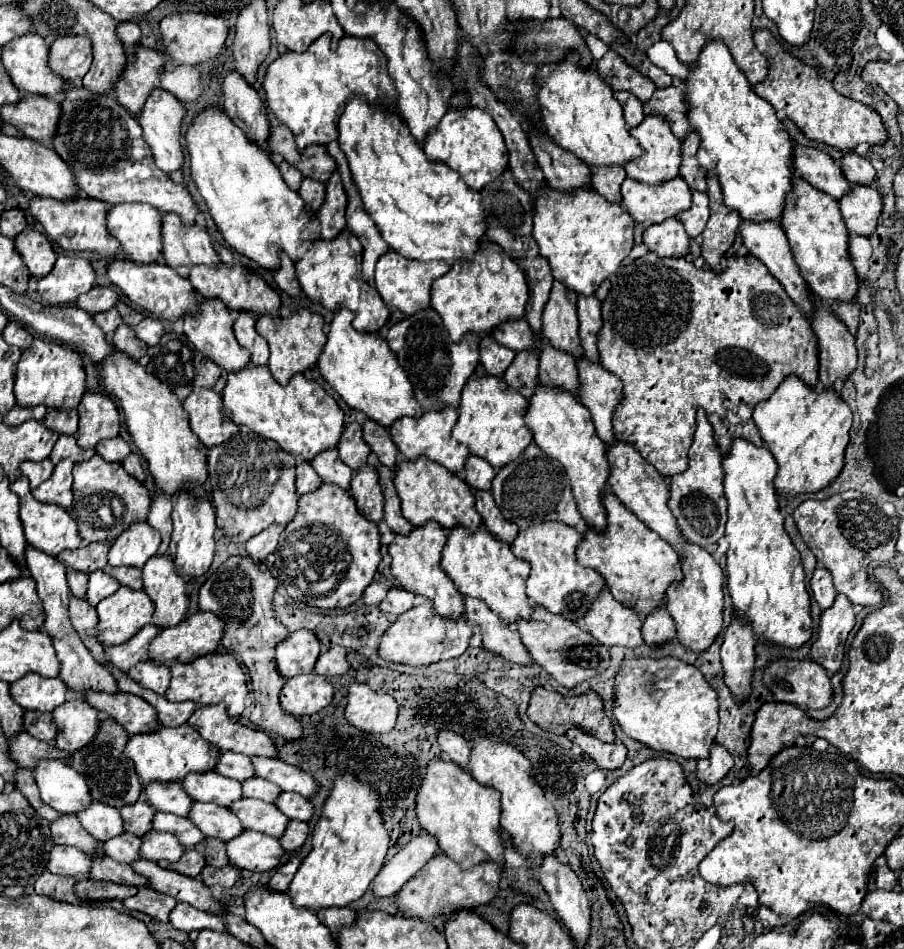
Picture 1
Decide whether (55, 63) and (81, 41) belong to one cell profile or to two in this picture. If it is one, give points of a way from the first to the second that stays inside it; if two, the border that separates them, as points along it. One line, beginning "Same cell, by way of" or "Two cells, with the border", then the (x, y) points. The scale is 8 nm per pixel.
Same cell, by way of (55, 57)

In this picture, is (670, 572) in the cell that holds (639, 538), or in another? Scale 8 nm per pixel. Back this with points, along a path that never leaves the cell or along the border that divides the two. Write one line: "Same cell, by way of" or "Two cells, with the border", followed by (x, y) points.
Same cell, by way of (641, 550)

